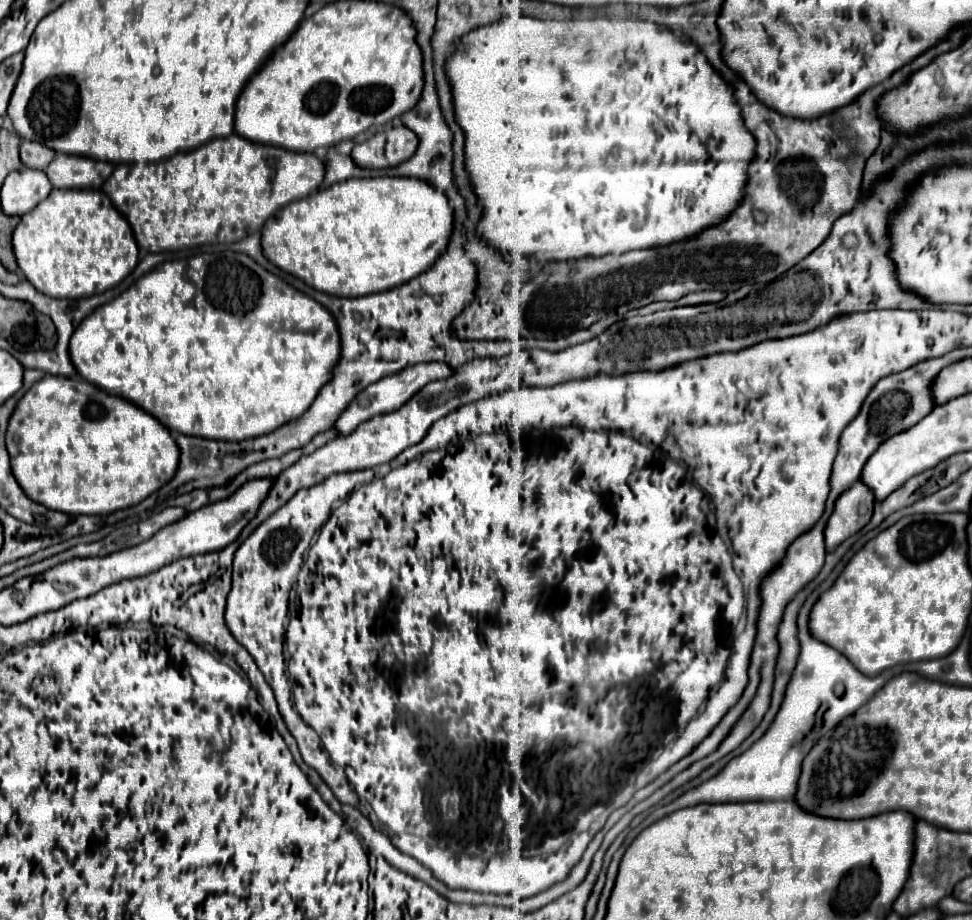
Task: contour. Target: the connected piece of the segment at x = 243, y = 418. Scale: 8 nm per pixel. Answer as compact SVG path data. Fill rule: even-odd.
M216 252L192 256L184 262L164 262L156 270L144 274L118 298L96 308L90 316L86 316L86 320L82 320L70 338L70 360L86 382L130 400L134 406L154 416L168 430L212 440L246 440L264 436L266 432L278 428L278 424L286 424L286 420L294 420L294 416L302 416L302 412L310 408L310 400L314 400L318 388L326 384L330 368L334 368L334 360L338 360L338 328L334 328L334 318L330 318L330 312L326 312L326 308L322 308L316 300L310 300L306 294L294 290L278 276L266 272L246 254Z

